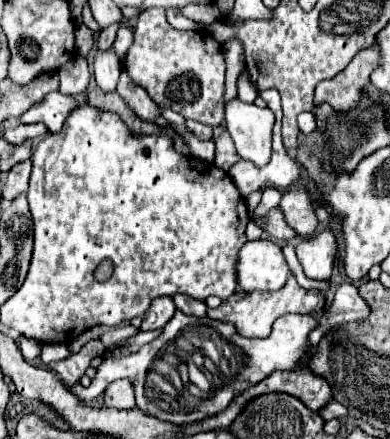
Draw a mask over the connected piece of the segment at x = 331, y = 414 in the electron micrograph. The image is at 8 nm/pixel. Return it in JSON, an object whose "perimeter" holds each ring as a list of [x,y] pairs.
{"perimeter":[[[331,402],[329,406],[325,406],[323,410],[319,410],[319,414],[325,418],[325,420],[331,420],[331,418],[343,418],[347,416],[347,408],[343,408],[339,402]]]}

